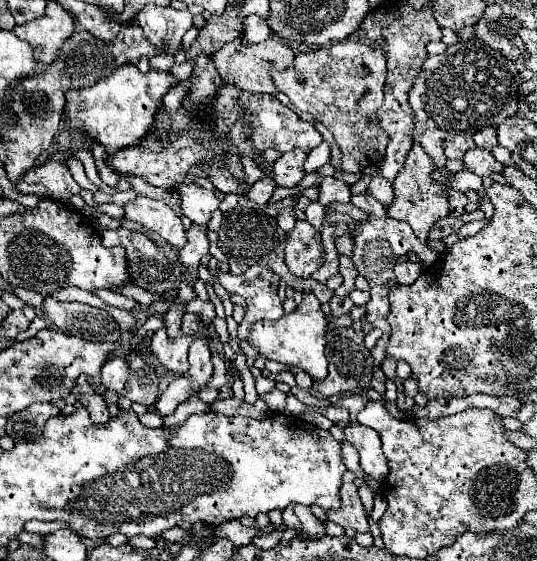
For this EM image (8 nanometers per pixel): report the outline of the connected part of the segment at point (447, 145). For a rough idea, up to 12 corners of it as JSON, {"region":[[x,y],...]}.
{"region":[[447,136],[443,152],[449,160],[461,160],[475,148],[471,136]]}

